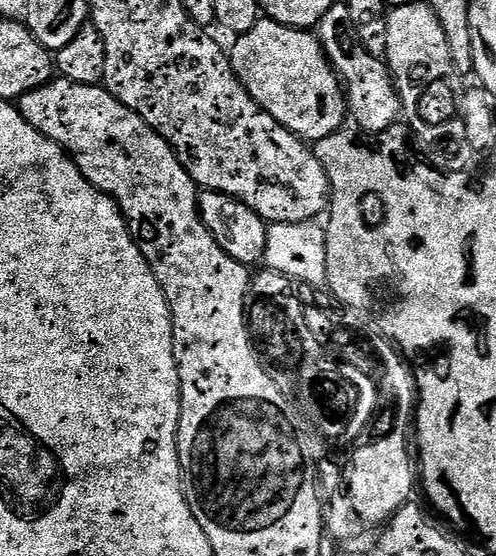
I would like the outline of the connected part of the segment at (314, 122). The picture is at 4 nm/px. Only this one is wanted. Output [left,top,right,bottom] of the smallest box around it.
[231,20,347,144]

